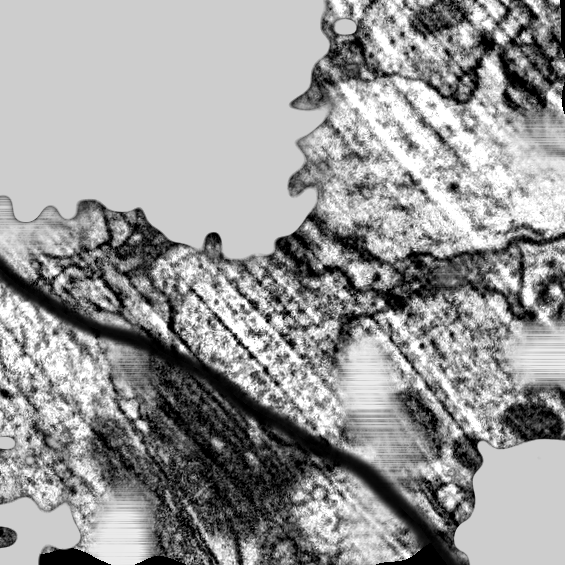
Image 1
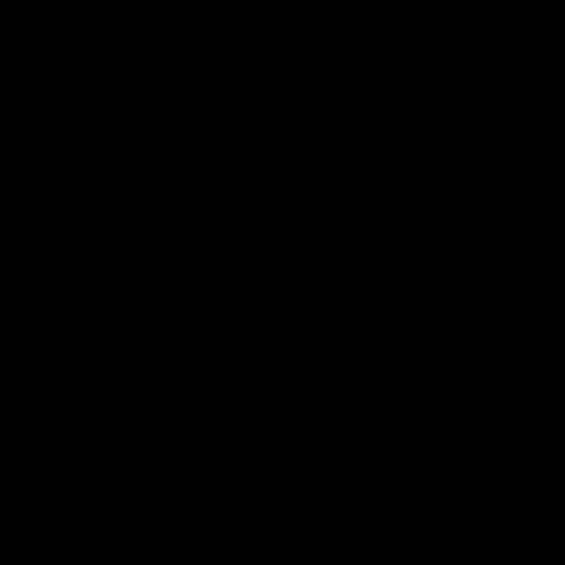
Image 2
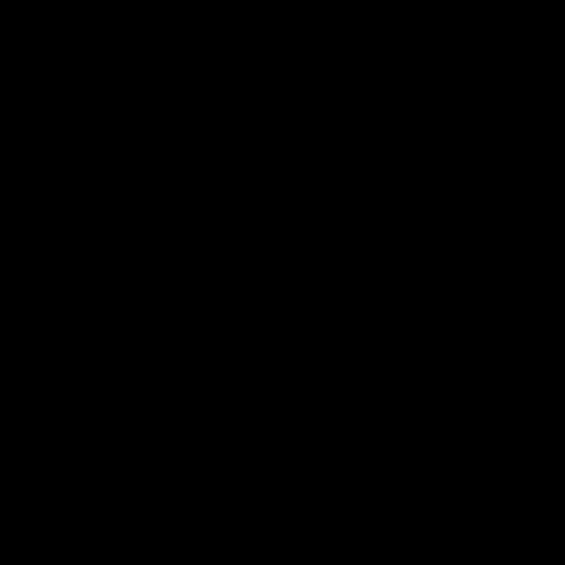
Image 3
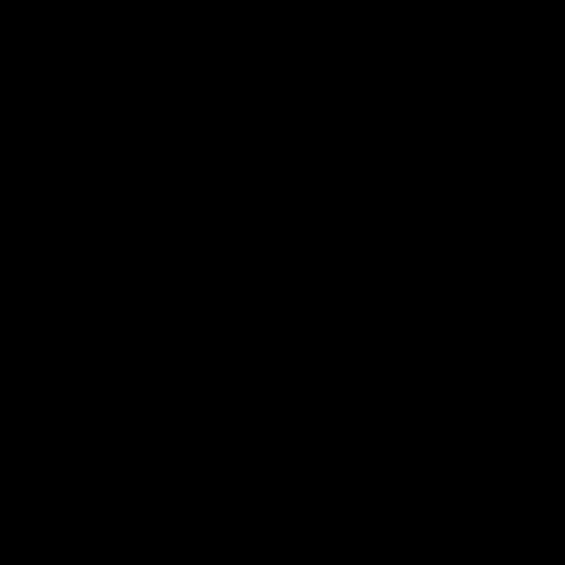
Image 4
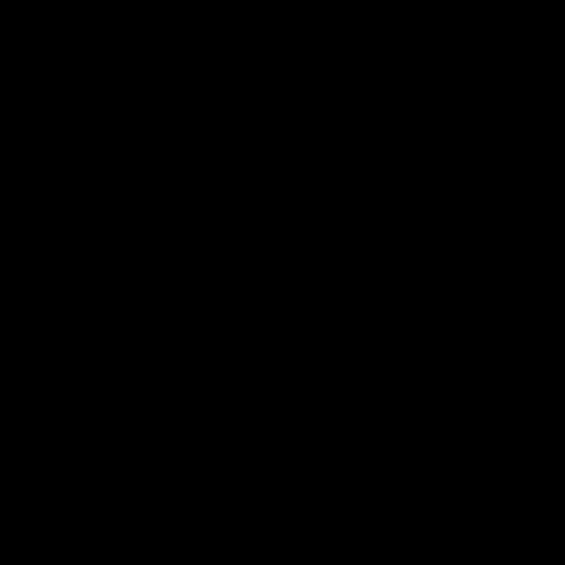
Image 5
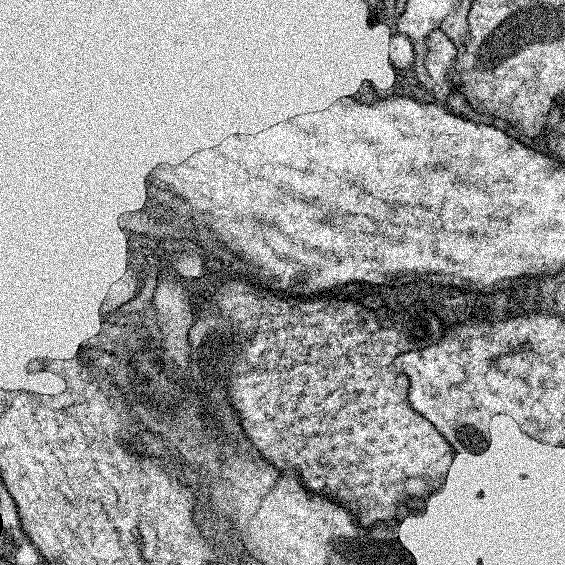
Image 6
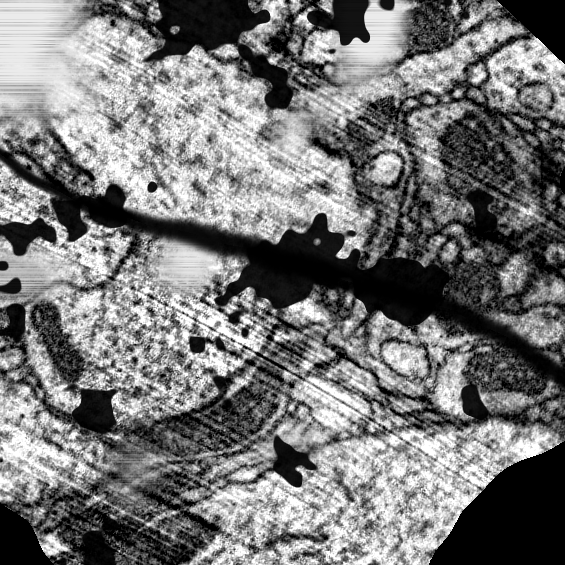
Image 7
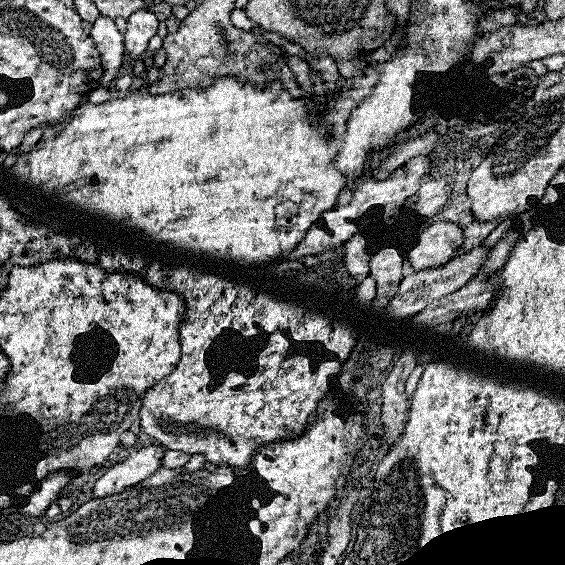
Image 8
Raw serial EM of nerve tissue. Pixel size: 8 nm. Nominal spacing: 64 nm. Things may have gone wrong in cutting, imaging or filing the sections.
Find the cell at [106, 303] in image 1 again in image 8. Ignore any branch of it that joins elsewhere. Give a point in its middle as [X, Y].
[416, 289]

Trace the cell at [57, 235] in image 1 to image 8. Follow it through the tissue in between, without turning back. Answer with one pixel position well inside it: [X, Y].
[439, 243]

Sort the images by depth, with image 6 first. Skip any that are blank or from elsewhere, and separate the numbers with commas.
6, 8, 7, 1

